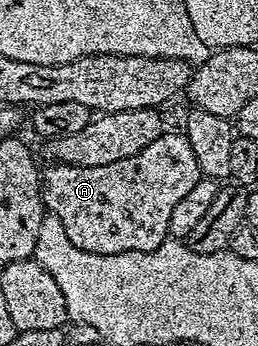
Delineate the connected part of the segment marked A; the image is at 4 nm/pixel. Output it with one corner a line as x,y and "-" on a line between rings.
165,132
154,144
146,144
138,156
114,160
114,164
101,166
71,166
48,164
42,170
42,193
47,213
56,214
70,236
70,244
95,254
121,254
122,252
154,252
163,242
169,241
170,212
182,201
182,196
194,188
201,178
194,148
182,132

